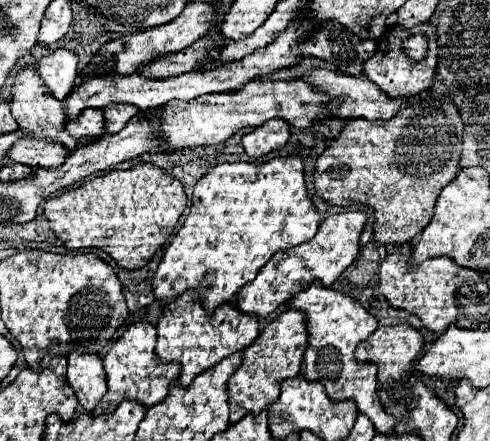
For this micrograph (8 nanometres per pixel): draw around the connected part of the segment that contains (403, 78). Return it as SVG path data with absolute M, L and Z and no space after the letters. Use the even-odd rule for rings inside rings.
M427 21L427 23L415 25L413 31L401 29L401 31L397 31L395 37L389 35L389 39L385 39L385 53L383 53L383 51L377 51L377 53L365 63L365 75L367 75L375 85L379 85L391 99L395 99L395 97L411 97L411 95L417 95L417 93L421 93L421 91L427 91L427 89L433 85L433 75L435 75L435 71L437 71L437 27L435 27L431 21ZM413 31L425 33L427 39L429 39L429 55L427 55L423 61L419 61L419 63L411 61L411 59L403 53L403 49L401 49L403 39L409 37Z

